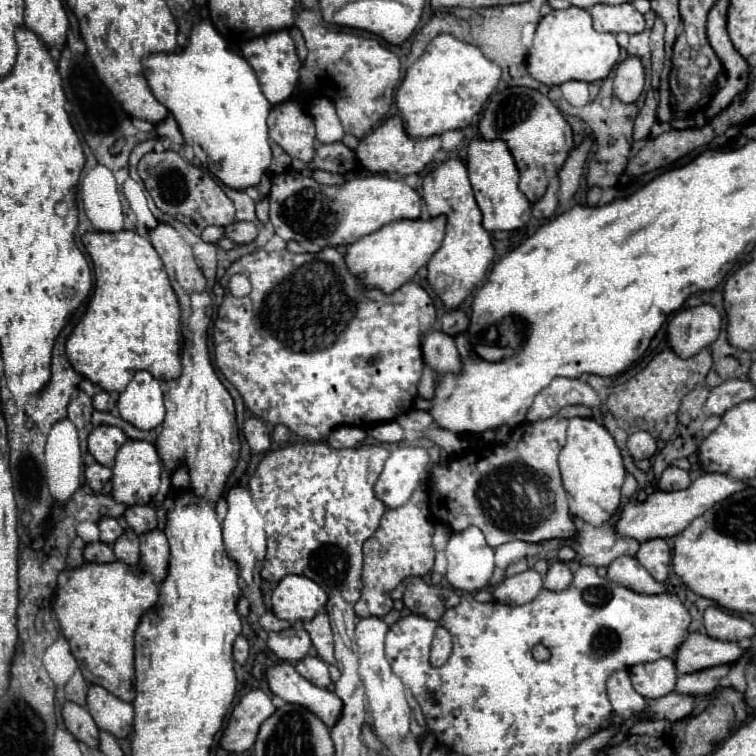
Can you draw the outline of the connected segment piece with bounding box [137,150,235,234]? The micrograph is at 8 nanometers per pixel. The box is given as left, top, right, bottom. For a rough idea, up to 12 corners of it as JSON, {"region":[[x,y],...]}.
{"region":[[177,152],[137,170],[157,208],[201,234],[235,220],[231,198]]}

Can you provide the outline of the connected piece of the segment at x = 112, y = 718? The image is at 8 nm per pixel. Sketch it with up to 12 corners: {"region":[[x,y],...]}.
{"region":[[89,686],[87,708],[101,730],[127,738],[133,706]]}

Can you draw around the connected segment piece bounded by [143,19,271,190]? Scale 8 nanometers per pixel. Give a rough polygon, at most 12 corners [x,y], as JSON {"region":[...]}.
{"region":[[205,19],[143,58],[201,164],[229,188],[271,164],[249,62]]}

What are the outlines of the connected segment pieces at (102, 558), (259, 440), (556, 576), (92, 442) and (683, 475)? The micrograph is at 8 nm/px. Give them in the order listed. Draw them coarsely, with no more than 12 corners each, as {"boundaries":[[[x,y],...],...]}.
{"boundaries":[[[105,542],[85,546],[85,562],[115,562],[113,548]],[[247,418],[243,434],[253,454],[271,446],[269,426],[261,418]],[[553,562],[545,574],[547,590],[565,590],[573,574],[565,562]],[[97,426],[89,434],[89,452],[113,466],[127,436],[117,426]],[[669,466],[659,478],[659,490],[683,490],[689,472]]]}

